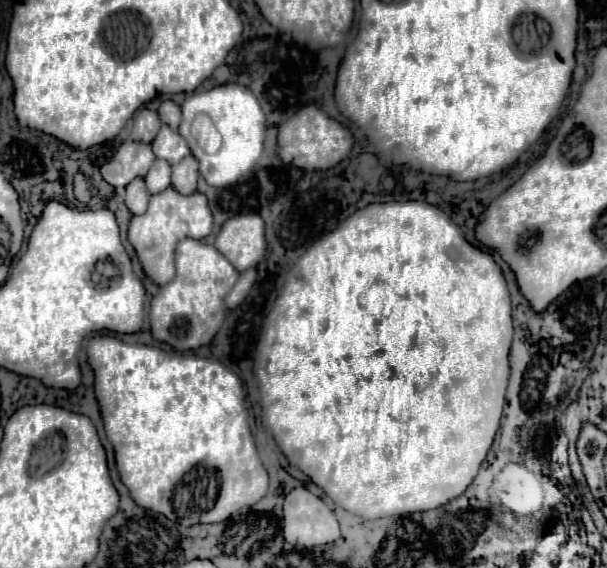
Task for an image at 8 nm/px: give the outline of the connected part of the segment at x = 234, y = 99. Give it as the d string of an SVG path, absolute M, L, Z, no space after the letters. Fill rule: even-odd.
M221 85L221 87L213 87L211 91L205 91L203 95L201 93L191 95L183 103L181 109L183 109L183 121L181 121L179 133L189 141L191 153L199 161L199 171L201 171L203 179L209 185L213 185L213 187L233 185L261 157L261 153L263 153L263 141L265 141L265 115L261 111L259 101L255 99L255 95L247 87L241 87L241 85ZM201 113L207 115L213 121L215 129L219 131L219 135L223 139L217 153L205 153L197 145L197 139L189 131L191 121L197 115L201 115Z

